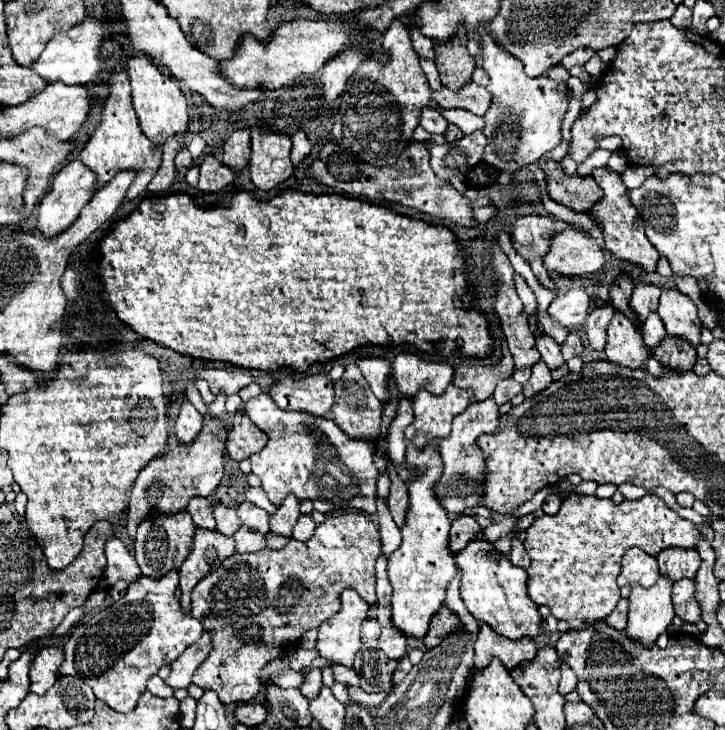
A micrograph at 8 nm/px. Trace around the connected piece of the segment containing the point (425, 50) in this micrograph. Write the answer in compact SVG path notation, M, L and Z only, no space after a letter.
M412 26L412 46L414 46L414 50L416 50L418 56L424 56L424 58L432 58L434 60L432 40L428 36L424 36L418 26Z

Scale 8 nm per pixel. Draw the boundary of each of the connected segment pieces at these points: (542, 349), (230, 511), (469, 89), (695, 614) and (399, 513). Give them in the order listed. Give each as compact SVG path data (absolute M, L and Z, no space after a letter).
M548 334L536 336L536 346L538 346L538 352L542 354L542 360L548 364L550 370L564 364L564 358L560 356L560 344L552 336Z
M224 504L214 506L214 518L216 518L216 530L220 530L226 536L232 536L236 528L240 526L240 520L234 508Z
M468 82L466 86L462 86L460 90L450 90L446 86L440 86L432 92L432 100L440 106L440 108L466 108L476 116L484 116L484 112L488 110L490 104L490 92L484 86L478 86L474 82Z
M684 578L684 580L674 582L672 602L674 602L676 616L680 616L684 622L698 622L702 618L702 608L696 600L696 580L694 578Z
M388 460L388 476L392 480L390 496L388 496L388 508L392 512L394 522L400 526L404 522L404 512L408 508L408 492L406 492L406 482L398 476L396 466L392 466L390 460Z

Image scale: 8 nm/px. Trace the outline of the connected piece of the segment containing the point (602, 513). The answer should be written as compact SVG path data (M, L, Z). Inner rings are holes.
M568 496L560 512L554 516L544 514L536 518L534 524L526 530L524 548L532 560L528 572L528 594L536 604L546 604L552 614L560 620L566 620L570 626L580 628L582 622L592 622L608 616L618 600L620 588L616 578L620 574L620 558L632 546L644 548L648 554L658 554L668 546L694 548L698 542L698 528L690 520L680 518L674 510L666 506L658 496L644 496L640 500L624 500L622 504L612 504L612 500L600 500L596 496Z

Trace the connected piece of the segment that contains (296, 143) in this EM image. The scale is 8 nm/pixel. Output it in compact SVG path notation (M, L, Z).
M296 130L292 134L292 152L290 152L290 158L292 158L294 166L300 166L302 158L308 156L310 150L312 150L312 146L310 146L310 142L306 138L306 132L304 130Z

